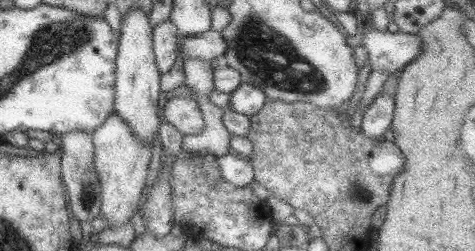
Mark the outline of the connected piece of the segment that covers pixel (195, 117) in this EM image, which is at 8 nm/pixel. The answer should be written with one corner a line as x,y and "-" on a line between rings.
165,96
161,102
164,120
182,135
202,132
203,118
192,97

